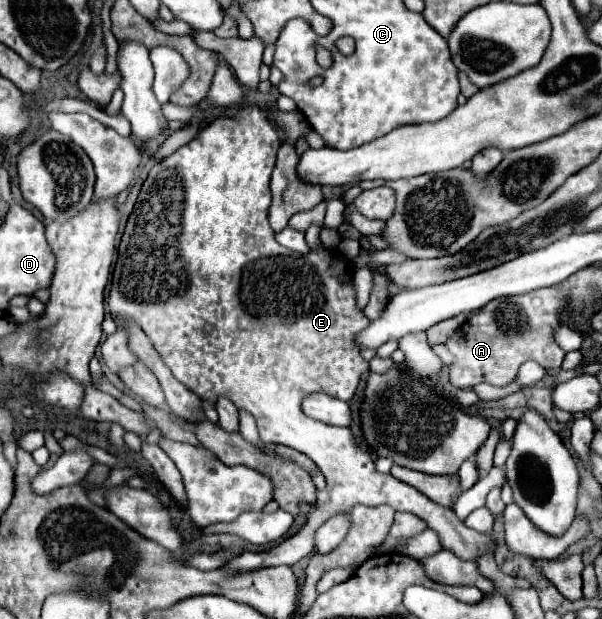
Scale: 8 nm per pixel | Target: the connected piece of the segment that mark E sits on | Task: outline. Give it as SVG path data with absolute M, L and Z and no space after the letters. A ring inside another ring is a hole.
M242 105L240 107L240 111L234 115L234 117L220 117L220 119L216 119L214 123L210 123L208 127L204 127L200 133L198 133L198 137L194 137L194 141L190 141L190 143L186 143L186 145L182 145L178 151L174 151L170 157L166 157L166 159L162 159L160 163L156 163L154 167L152 167L152 171L150 171L150 175L148 175L148 179L144 181L144 185L142 185L142 191L140 191L140 195L138 195L138 203L134 205L134 211L132 211L132 215L128 217L128 223L126 223L126 231L124 231L124 235L122 235L122 241L120 241L120 247L118 247L118 261L116 261L116 267L114 267L114 273L112 273L112 289L110 289L110 299L108 299L108 305L110 305L110 313L112 315L124 315L124 317L130 317L146 335L148 335L148 339L154 343L154 347L160 351L160 355L164 357L164 361L168 363L168 367L172 369L172 373L174 373L174 377L180 381L180 383L184 383L190 391L194 391L202 401L208 401L208 403L216 403L218 401L218 397L226 397L226 399L230 399L238 409L242 409L242 411L250 411L252 413L252 417L256 419L256 425L258 425L258 431L260 431L260 439L264 441L264 443L280 443L280 445L286 445L286 447L292 447L292 449L296 449L296 451L300 451L300 453L304 453L304 455L308 455L316 465L318 465L318 469L322 471L322 475L326 477L326 489L324 491L320 491L318 493L318 497L316 497L316 505L314 505L314 509L312 509L312 513L308 513L308 519L304 521L304 525L300 527L300 531L298 533L294 533L292 537L288 537L286 541L282 541L280 545L274 545L272 549L268 549L268 551L260 551L260 553L250 553L250 551L244 551L240 557L236 557L232 563L228 563L226 567L222 567L222 569L226 569L226 571L254 571L254 569L260 569L260 567L268 567L268 565L294 565L294 563L298 563L300 559L304 559L304 557L308 557L312 551L314 551L314 533L318 531L318 527L320 525L324 525L330 517L334 517L334 515L338 515L338 513L346 513L350 507L354 507L354 505L358 505L358 503L362 503L362 505L368 505L368 507L378 507L378 505L390 505L392 509L396 509L396 511L406 511L406 513L414 513L416 517L420 517L422 521L426 521L426 525L428 525L428 529L434 529L436 533L438 533L438 537L440 537L440 545L442 545L442 549L448 549L452 551L456 556L460 557L461 559L476 559L478 557L478 553L492 553L494 551L494 541L492 541L492 535L484 535L484 533L478 533L478 531L472 531L472 529L468 529L466 525L450 511L450 509L446 509L446 507L440 507L440 505L436 505L434 501L430 501L428 497L424 497L418 489L414 489L412 485L406 485L406 483L402 483L402 481L398 481L396 477L392 477L392 475L384 475L384 473L378 473L376 471L376 467L374 467L374 461L372 461L372 455L366 451L366 449L362 449L362 447L358 447L356 445L356 441L354 441L354 435L352 435L352 431L348 429L348 427L332 427L332 425L326 425L326 423L320 423L320 421L314 421L314 419L310 419L310 417L306 417L306 415L302 415L302 407L300 407L300 403L302 403L302 399L304 399L304 395L306 393L316 393L316 392L323 392L326 394L330 394L330 396L336 397L338 399L349 401L353 398L354 393L356 391L356 387L358 387L358 383L360 383L360 379L362 379L362 375L364 373L368 373L368 361L360 355L360 349L358 349L358 345L356 345L356 335L362 331L362 329L366 329L366 325L370 325L370 319L364 315L364 309L360 309L358 305L356 305L356 289L354 289L354 281L352 281L352 277L354 277L354 271L356 271L356 267L354 267L354 263L350 261L350 259L346 259L344 255L340 255L340 253L334 253L334 251L330 251L330 249L326 249L326 247L318 247L318 249L312 249L308 255L300 255L300 253L296 253L296 251L290 251L290 249L286 249L286 247L282 247L282 245L278 245L276 243L276 239L274 239L274 231L270 229L270 225L268 225L268 209L270 209L270 203L272 203L272 193L270 193L270 175L272 175L272 169L274 169L274 163L276 163L276 153L278 153L278 149L280 149L280 145L282 145L282 131L280 131L280 127L272 121L272 117L268 115L268 111L266 109L260 109L258 105L254 107L254 105Z

